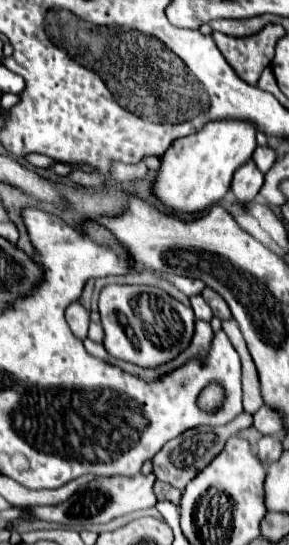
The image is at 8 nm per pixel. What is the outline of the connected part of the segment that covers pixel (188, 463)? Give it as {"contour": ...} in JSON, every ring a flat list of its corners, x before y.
{"contour":[[241,413,241,415,237,415,233,421,229,421,227,425,221,425,221,427,201,425,201,427,193,427,193,429,181,433,179,437,167,441,167,443,161,447,161,451,153,457,153,473,157,475,157,479,161,479,161,481,165,481,165,483,169,483,169,485,173,485,173,487,177,487,177,489,185,489,185,487,187,487,187,481,191,481,201,469,205,469,205,467,213,461,213,457,215,457,217,453,221,453,221,449,225,447,225,441,227,441,231,435,239,433,241,429,249,427,251,421,253,421,251,415]]}

